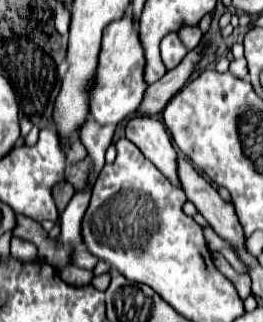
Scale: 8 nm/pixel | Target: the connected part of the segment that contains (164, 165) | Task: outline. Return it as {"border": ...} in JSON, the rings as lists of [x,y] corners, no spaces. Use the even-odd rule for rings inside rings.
{"border":[[[149,115],[131,117],[125,127],[125,135],[129,141],[133,141],[143,151],[143,155],[155,167],[161,169],[161,173],[165,177],[169,177],[175,185],[179,185],[179,181],[175,177],[177,151],[171,143],[171,137],[169,137],[165,125],[157,117],[149,117]]]}

